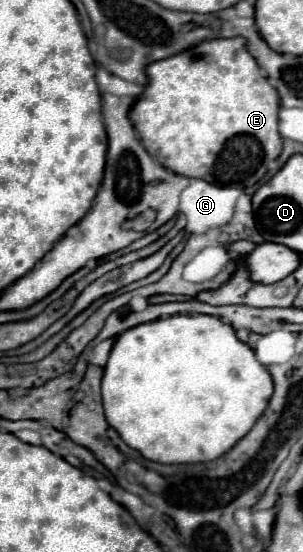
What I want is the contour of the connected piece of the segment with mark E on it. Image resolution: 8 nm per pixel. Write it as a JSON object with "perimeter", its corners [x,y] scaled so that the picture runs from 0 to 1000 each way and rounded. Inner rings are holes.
{"perimeter":[[[776,67],[657,78],[637,92],[604,92],[597,100],[485,118],[485,139],[492,150],[426,212],[465,245],[472,266],[558,310],[723,339],[776,335],[809,342],[842,335],[881,313],[888,295],[921,284],[934,252],[914,237],[914,165],[888,158],[842,107],[809,92],[809,71]]]}

